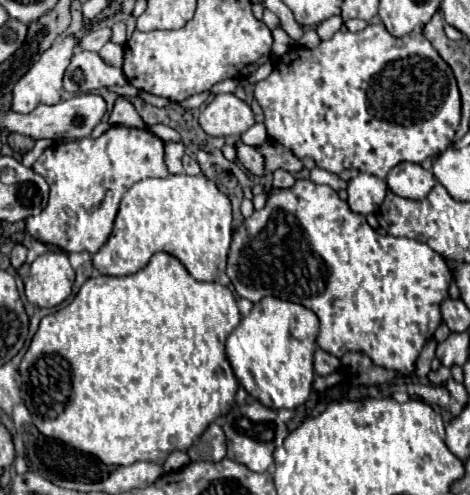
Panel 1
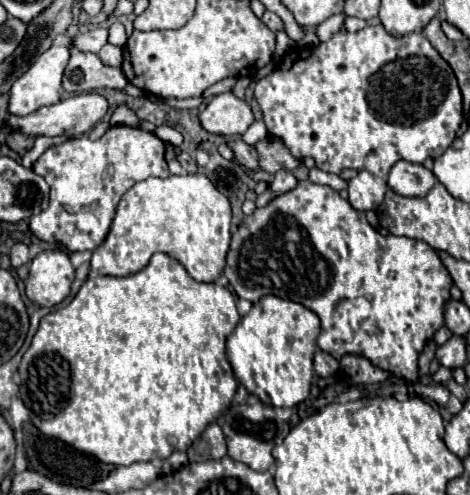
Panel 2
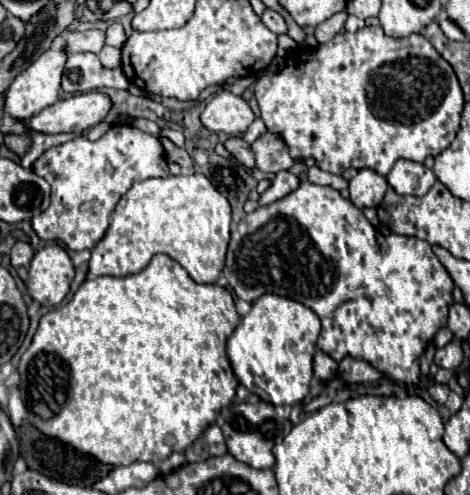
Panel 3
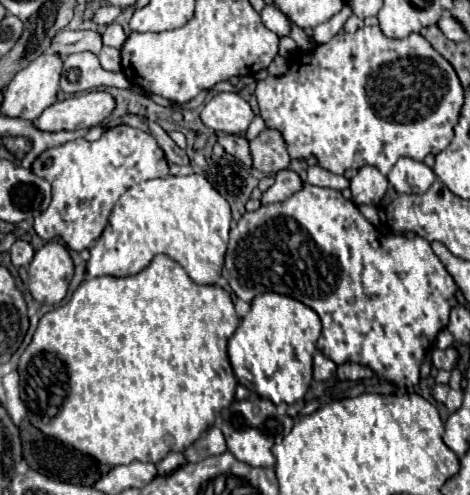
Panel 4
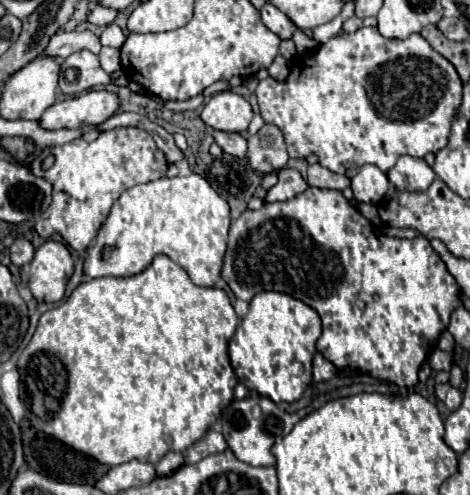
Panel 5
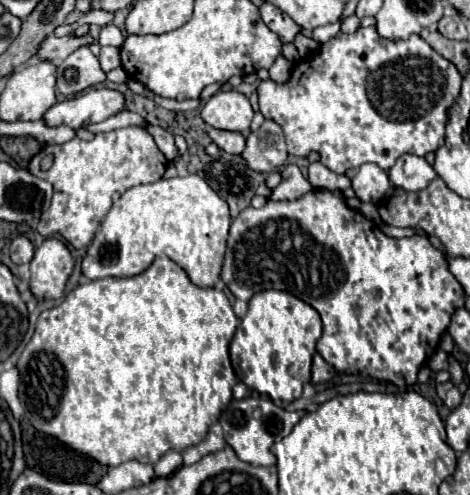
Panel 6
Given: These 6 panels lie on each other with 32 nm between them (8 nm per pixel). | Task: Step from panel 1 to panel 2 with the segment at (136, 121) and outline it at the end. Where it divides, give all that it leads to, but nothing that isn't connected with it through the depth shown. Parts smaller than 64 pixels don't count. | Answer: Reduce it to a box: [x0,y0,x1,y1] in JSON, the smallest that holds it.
[110,106,138,126]

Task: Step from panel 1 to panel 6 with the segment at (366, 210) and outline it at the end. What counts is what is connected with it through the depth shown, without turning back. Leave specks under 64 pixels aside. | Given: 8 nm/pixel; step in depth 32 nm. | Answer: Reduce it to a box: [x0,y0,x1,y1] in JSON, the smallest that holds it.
[352,162,390,204]

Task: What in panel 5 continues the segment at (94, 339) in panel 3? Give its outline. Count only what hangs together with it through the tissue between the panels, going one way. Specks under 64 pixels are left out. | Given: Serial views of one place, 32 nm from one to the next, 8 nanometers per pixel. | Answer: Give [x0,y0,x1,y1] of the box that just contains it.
[20,256,238,466]

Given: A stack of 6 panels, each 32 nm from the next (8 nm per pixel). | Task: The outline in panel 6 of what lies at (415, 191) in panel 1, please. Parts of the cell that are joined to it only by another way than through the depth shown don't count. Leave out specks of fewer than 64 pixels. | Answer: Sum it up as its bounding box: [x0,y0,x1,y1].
[388,154,434,190]

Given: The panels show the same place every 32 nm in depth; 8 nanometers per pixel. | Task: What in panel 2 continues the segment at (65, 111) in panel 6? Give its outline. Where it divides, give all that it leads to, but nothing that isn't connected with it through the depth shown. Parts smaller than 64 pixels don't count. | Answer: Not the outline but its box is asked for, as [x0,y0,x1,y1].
[8,92,108,136]

